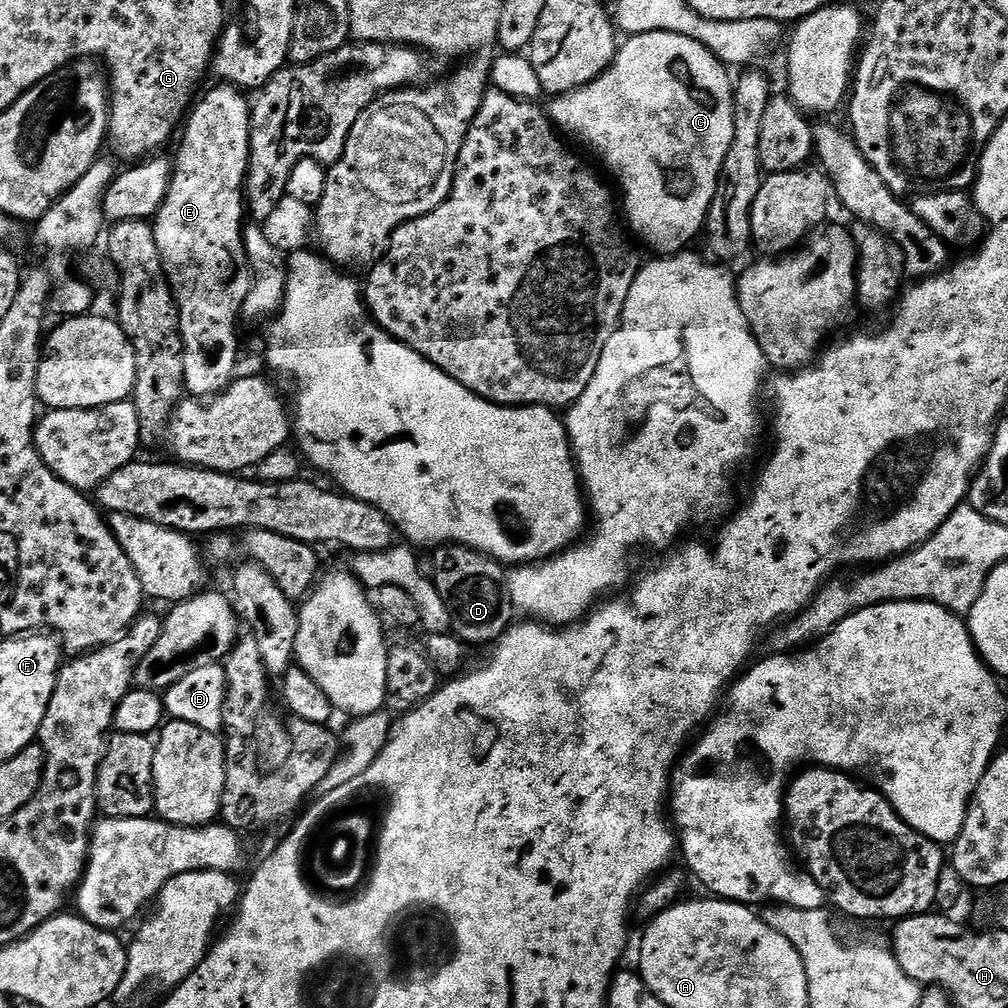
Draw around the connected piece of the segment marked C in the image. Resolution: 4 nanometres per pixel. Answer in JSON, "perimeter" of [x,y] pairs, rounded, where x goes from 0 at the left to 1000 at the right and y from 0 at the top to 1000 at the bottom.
{"perimeter":[[[637,33],[624,35],[619,41],[609,62],[592,79],[551,96],[542,110],[561,136],[568,135],[581,146],[591,147],[607,166],[619,189],[617,210],[622,225],[627,225],[651,249],[648,251],[670,252],[686,243],[683,241],[687,233],[693,226],[695,229],[702,217],[714,170],[720,153],[724,153],[724,141],[728,141],[728,79],[722,76],[723,68],[699,45],[677,34]]]}

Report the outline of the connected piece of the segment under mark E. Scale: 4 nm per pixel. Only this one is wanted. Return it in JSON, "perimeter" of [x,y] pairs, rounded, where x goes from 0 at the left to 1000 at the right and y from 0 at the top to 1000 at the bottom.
{"perimeter":[[[225,81],[215,84],[215,87],[208,88],[202,96],[199,94],[186,112],[185,122],[181,127],[183,140],[180,141],[175,155],[173,154],[171,181],[151,222],[153,236],[157,240],[157,252],[161,256],[163,269],[167,272],[167,279],[171,282],[171,290],[174,291],[179,305],[183,383],[194,395],[209,395],[228,384],[230,378],[235,376],[234,356],[238,353],[238,333],[234,330],[234,320],[239,320],[242,301],[252,277],[246,267],[242,247],[244,180],[252,146],[250,103],[242,96],[245,94],[239,88]]]}

